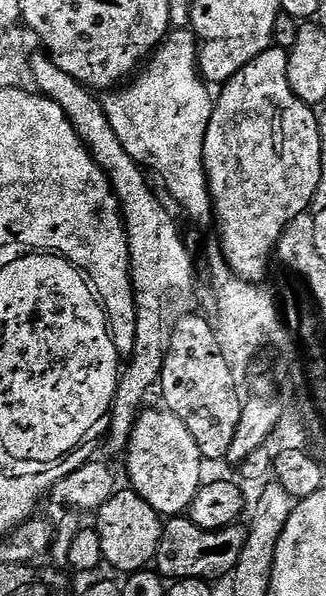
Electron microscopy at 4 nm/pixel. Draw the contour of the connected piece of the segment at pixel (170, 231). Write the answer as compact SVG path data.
M38 50L31 55L31 70L33 72L34 87L49 100L54 100L61 109L67 114L69 121L73 124L73 129L79 134L80 140L86 144L86 148L93 156L96 164L106 172L110 184L117 196L118 203L122 205L122 215L126 220L126 232L129 236L129 260L130 276L133 284L134 304L137 308L136 318L133 321L135 334L133 336L133 352L127 368L121 372L121 380L117 384L116 398L113 400L113 406L110 408L110 414L107 418L107 434L103 442L102 457L107 460L111 458L120 459L127 451L130 436L133 428L137 424L144 405L143 402L150 392L158 385L162 368L165 365L166 355L169 352L171 334L173 327L177 323L180 314L186 311L185 305L194 307L196 305L196 285L195 270L193 268L193 256L185 244L182 231L173 220L170 212L164 204L157 198L150 184L147 182L144 169L141 168L136 160L127 154L123 148L122 142L115 135L115 130L111 128L104 103L85 85L79 83L71 75L63 72L59 66L54 63L51 56L44 51Z

